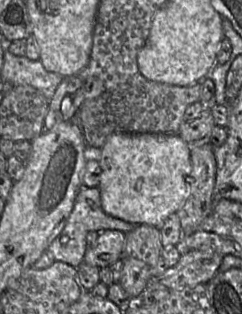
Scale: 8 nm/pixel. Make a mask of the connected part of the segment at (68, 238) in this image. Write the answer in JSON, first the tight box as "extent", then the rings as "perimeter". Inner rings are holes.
{"extent":[47,184,136,268],"perimeter":[[[82,184],[76,195],[74,207],[67,219],[62,232],[51,242],[47,252],[51,253],[55,261],[64,262],[78,268],[83,262],[87,246],[86,237],[91,231],[119,230],[125,234],[132,231],[136,225],[115,218],[104,212],[101,206],[100,190],[98,187],[87,187]]]}

